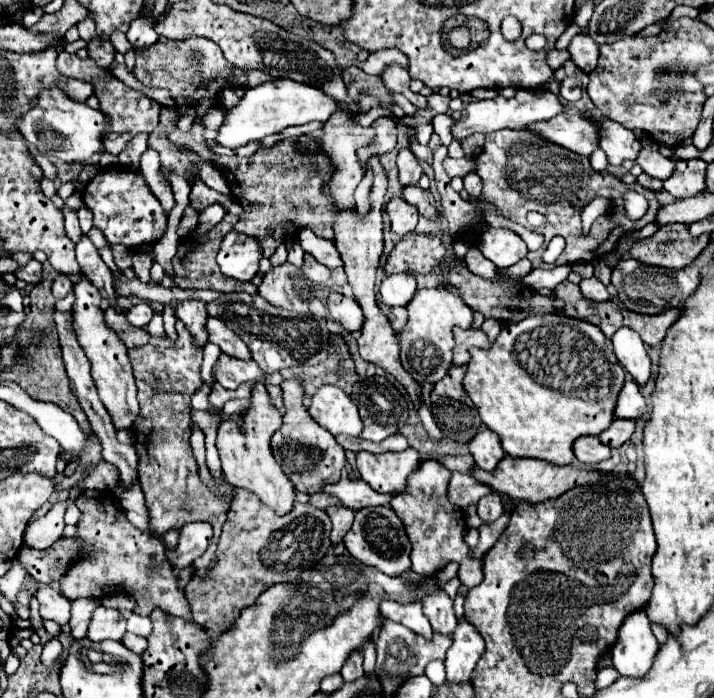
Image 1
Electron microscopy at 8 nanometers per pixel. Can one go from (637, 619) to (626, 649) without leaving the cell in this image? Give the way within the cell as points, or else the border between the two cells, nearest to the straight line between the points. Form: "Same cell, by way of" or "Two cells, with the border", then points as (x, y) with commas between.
Same cell, by way of (636, 636)

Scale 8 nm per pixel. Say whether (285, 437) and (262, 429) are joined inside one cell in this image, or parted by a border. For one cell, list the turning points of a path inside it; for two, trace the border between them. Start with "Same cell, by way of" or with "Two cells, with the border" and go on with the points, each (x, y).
Two cells, with the border (282, 414), (281, 428), (273, 433), (270, 444), (273, 457), (277, 460), (277, 463), (281, 464), (285, 475), (294, 485), (294, 490)

